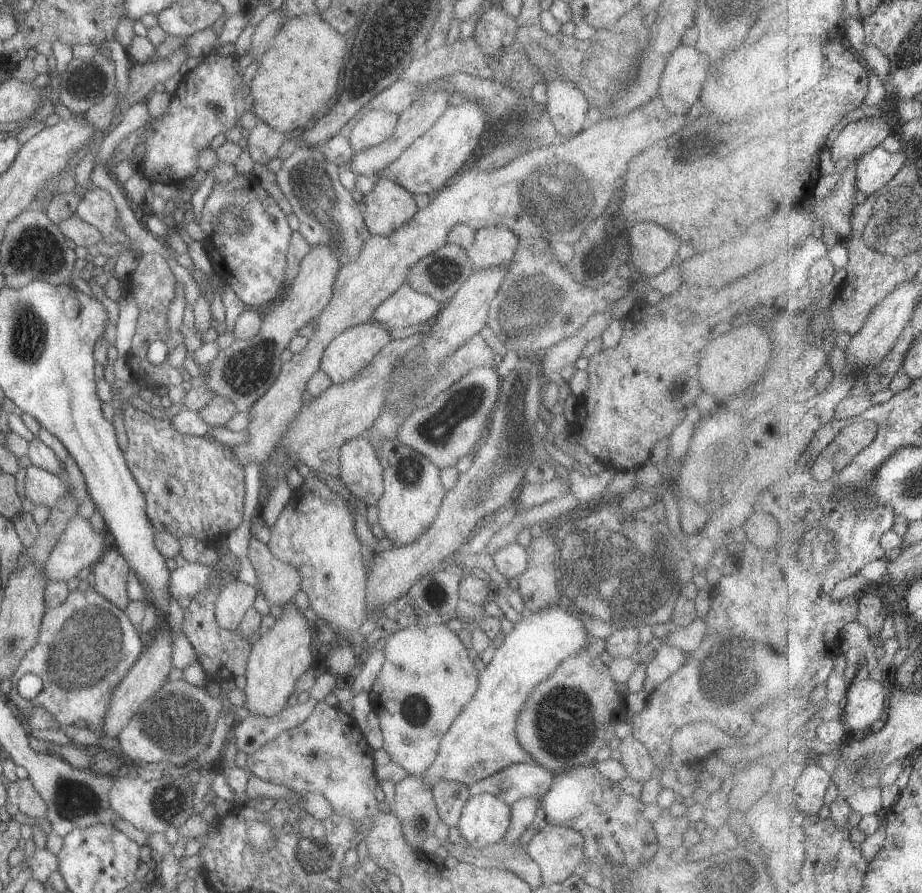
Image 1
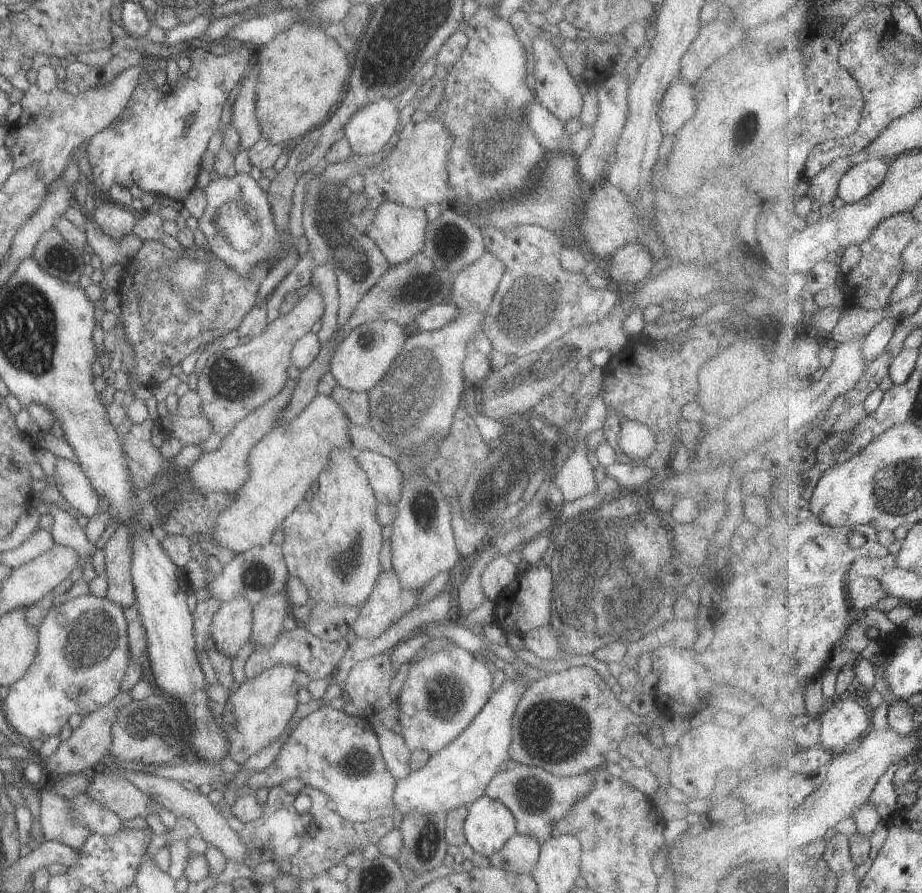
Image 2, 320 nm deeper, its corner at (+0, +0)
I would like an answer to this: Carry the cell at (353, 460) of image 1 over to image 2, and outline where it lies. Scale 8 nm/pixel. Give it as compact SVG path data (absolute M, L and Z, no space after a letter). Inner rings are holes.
M358 451L354 454L356 463L366 474L376 502L395 505L400 499L403 478L394 460L371 451Z

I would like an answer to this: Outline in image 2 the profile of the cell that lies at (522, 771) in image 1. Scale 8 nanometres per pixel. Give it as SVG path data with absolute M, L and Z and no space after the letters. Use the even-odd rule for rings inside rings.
M508 762L503 772L498 772L486 784L484 795L500 802L514 816L517 833L533 837L539 844L551 837L551 827L556 820L569 812L573 802L585 796L593 786L593 779L587 772L575 776L556 777L533 765Z

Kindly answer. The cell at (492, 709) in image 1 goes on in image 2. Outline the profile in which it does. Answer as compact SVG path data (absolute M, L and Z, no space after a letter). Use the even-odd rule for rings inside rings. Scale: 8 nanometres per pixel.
M519 672L507 673L503 685L492 691L483 708L449 744L434 752L421 768L395 783L392 794L394 809L402 815L446 813L471 804L483 795L486 784L493 776L508 767L508 746L512 739L510 720L529 681Z

